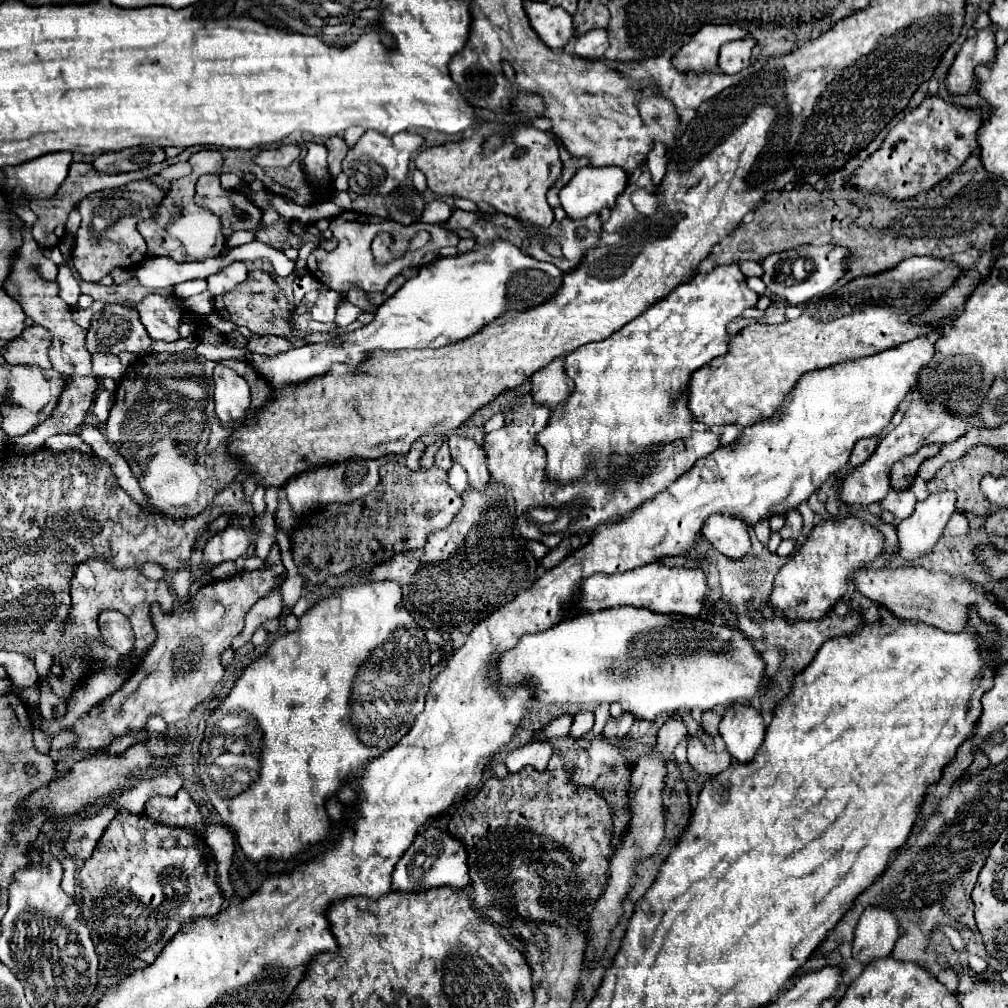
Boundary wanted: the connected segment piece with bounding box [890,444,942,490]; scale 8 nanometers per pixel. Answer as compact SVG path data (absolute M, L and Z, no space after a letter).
M940 444L924 446L924 448L920 448L916 454L906 456L904 460L898 460L898 462L892 466L892 470L890 470L890 484L892 484L892 488L894 488L894 490L908 490L910 484L914 482L914 478L916 478L918 466L920 466L924 460L936 456L936 454L940 452L940 448L942 448Z

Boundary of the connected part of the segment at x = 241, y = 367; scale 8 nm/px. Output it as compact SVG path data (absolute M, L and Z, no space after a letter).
M194 350L162 352L162 354L146 354L146 356L140 356L132 366L126 368L126 372L124 372L124 376L122 376L122 380L120 380L120 386L118 386L118 390L116 390L116 394L114 394L114 406L112 406L110 416L108 416L108 422L106 422L106 438L108 438L108 444L110 444L114 450L118 450L118 452L126 458L126 462L130 464L134 476L136 476L138 482L140 482L142 492L144 492L146 498L148 498L148 508L150 508L152 512L162 514L162 516L172 516L172 518L194 518L194 516L198 516L198 514L212 502L212 498L216 496L216 492L222 490L226 484L230 484L230 482L234 480L234 476L238 474L240 464L238 464L232 456L228 456L228 452L226 452L226 438L228 438L230 430L226 430L226 428L220 424L220 418L214 414L214 380L212 380L212 374L214 374L216 364L224 364L224 366L232 368L232 370L236 370L238 374L242 374L242 376L248 380L250 394L252 394L252 414L256 414L256 410L258 410L264 402L270 400L272 388L270 388L270 384L256 372L254 366L250 366L250 364L246 364L246 362L242 362L242 360L220 360L220 362L214 362L214 360L208 360L208 358L198 356Z

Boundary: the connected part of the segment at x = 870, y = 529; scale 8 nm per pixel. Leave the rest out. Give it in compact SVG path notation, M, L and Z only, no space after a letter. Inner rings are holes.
M828 518L822 520L820 524L814 526L814 530L808 534L806 542L794 552L794 556L790 558L790 562L786 562L774 582L774 590L770 596L772 608L774 610L782 610L784 616L788 620L820 620L850 588L850 576L854 572L858 572L860 568L868 566L880 552L884 546L884 536L880 530L876 530L874 526L870 526L868 522L860 520L860 518Z

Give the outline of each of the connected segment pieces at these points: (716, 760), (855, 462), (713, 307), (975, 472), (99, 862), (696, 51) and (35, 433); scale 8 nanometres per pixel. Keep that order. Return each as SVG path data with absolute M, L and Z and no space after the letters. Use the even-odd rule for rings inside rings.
M688 736L688 762L692 764L694 770L698 770L700 774L706 774L706 776L720 774L732 764L730 754L726 750L722 754L708 752L706 746L702 744L702 740L696 736Z
M864 438L860 442L856 442L852 456L850 456L850 464L852 466L860 466L864 464L864 460L868 460L868 456L872 456L872 452L878 446L878 438Z
M736 262L732 264L722 264L722 266L716 266L712 272L704 272L704 274L698 274L694 280L686 282L686 284L680 284L670 296L666 296L664 300L656 302L654 306L650 306L644 314L640 314L638 318L634 318L632 322L628 322L624 328L620 328L618 332L614 332L610 338L606 340L600 340L600 342L590 342L590 344L584 344L580 348L576 348L574 352L566 354L564 362L566 362L566 372L568 376L572 376L576 388L574 392L562 402L558 404L558 408L552 410L552 416L550 416L550 422L548 426L538 434L538 444L544 446L544 450L548 452L548 466L546 466L546 472L548 472L548 478L554 478L556 482L560 484L568 484L568 482L574 482L578 478L582 478L584 470L586 468L596 468L600 476L608 476L608 466L610 466L610 456L612 454L630 454L636 458L636 464L634 464L634 472L642 472L646 470L648 466L654 466L656 460L652 458L650 454L650 446L656 444L656 442L672 442L672 440L678 440L678 438L686 438L690 436L692 432L692 424L694 424L694 418L688 410L688 380L692 376L694 370L702 368L704 364L708 364L710 360L718 358L718 356L726 356L728 354L728 336L726 336L726 324L740 316L746 308L754 308L758 302L758 294L754 290L750 290L746 286L746 276L740 272L740 266Z
M976 446L968 450L966 456L956 460L956 470L954 470L954 464L948 464L946 468L942 468L928 482L928 490L930 492L956 490L958 512L972 512L972 514L984 516L988 514L990 504L978 488L982 476L986 476L986 446Z
M124 812L118 814L112 824L108 824L100 842L96 844L92 858L80 868L78 882L82 888L82 918L102 940L114 944L118 950L130 956L152 964L162 948L178 932L180 924L198 916L212 918L222 910L224 896L216 878L214 856L206 842L196 836L192 828L158 824L146 816L146 812Z
M708 26L700 28L692 40L672 60L682 72L714 72L718 68L718 50L722 44L744 38L744 28Z
M28 228L22 230L22 236L24 236L24 244L18 248L18 258L16 258L14 268L12 268L12 274L4 282L4 290L24 308L26 316L32 318L34 324L50 330L50 334L52 334L52 346L50 346L52 366L58 372L64 372L64 376L68 378L66 388L60 394L58 406L54 408L52 416L46 422L42 422L40 428L34 428L26 436L20 436L14 440L16 452L34 452L34 450L44 446L48 436L74 434L78 430L80 422L84 420L88 408L94 402L98 378L92 376L92 354L86 350L86 330L80 328L76 322L72 322L70 306L64 300L60 300L56 294L58 292L58 282L56 282L58 266L42 254L42 248L32 238Z

